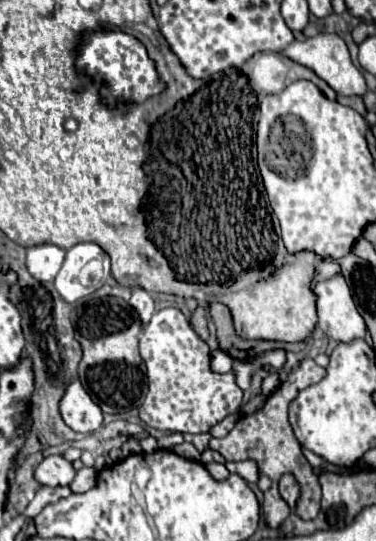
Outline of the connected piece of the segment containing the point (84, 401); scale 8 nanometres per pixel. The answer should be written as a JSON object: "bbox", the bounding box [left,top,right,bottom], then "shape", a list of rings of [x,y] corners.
{"bbox":[58,379,102,433],"shape":[[[78,379],[70,381],[58,407],[64,423],[78,433],[92,433],[102,427],[102,411],[90,399]]]}

